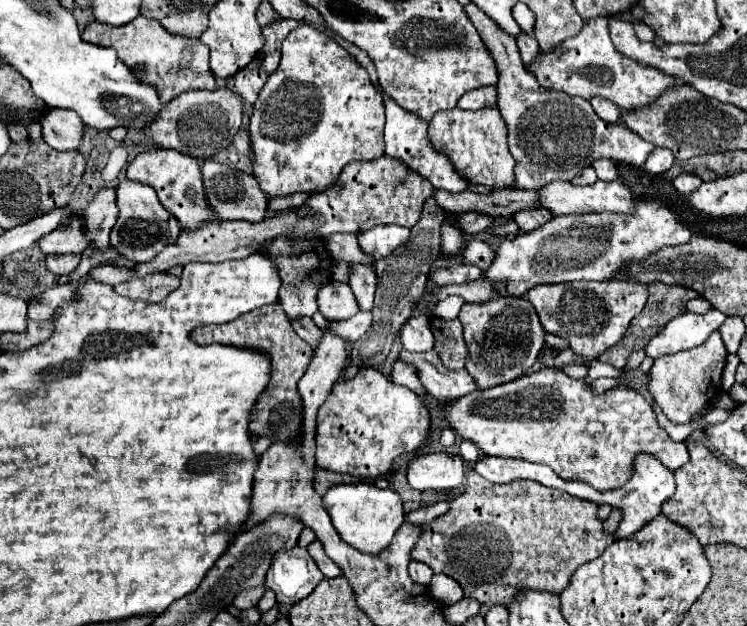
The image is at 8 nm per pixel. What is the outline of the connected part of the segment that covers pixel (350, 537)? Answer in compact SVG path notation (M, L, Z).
M371 482L335 484L323 496L323 504L339 536L361 552L379 554L391 544L397 528L403 524L403 502L397 492L393 492L391 488L381 490Z

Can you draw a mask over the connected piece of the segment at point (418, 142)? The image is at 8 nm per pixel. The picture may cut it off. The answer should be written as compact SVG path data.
M383 94L383 104L385 104L385 114L387 114L387 124L385 124L385 154L401 158L411 170L427 178L435 188L447 190L447 192L461 192L467 188L467 182L459 178L455 172L453 164L445 160L443 154L435 152L427 138L427 124L413 116L411 112L405 112L399 104L395 104L387 94Z

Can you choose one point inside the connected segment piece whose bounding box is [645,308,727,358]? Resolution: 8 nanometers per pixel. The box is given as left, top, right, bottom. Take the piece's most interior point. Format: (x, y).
(689, 330)

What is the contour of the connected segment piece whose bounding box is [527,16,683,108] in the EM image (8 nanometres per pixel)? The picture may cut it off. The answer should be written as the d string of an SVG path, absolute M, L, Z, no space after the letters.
M593 18L585 22L581 32L575 38L561 42L551 52L541 52L533 64L529 64L527 72L531 72L537 82L549 90L561 90L569 96L579 96L591 100L593 96L603 96L617 104L619 108L639 108L653 102L663 90L673 84L683 84L673 76L665 76L653 66L639 64L623 54L619 54L609 38L607 30L609 18Z

